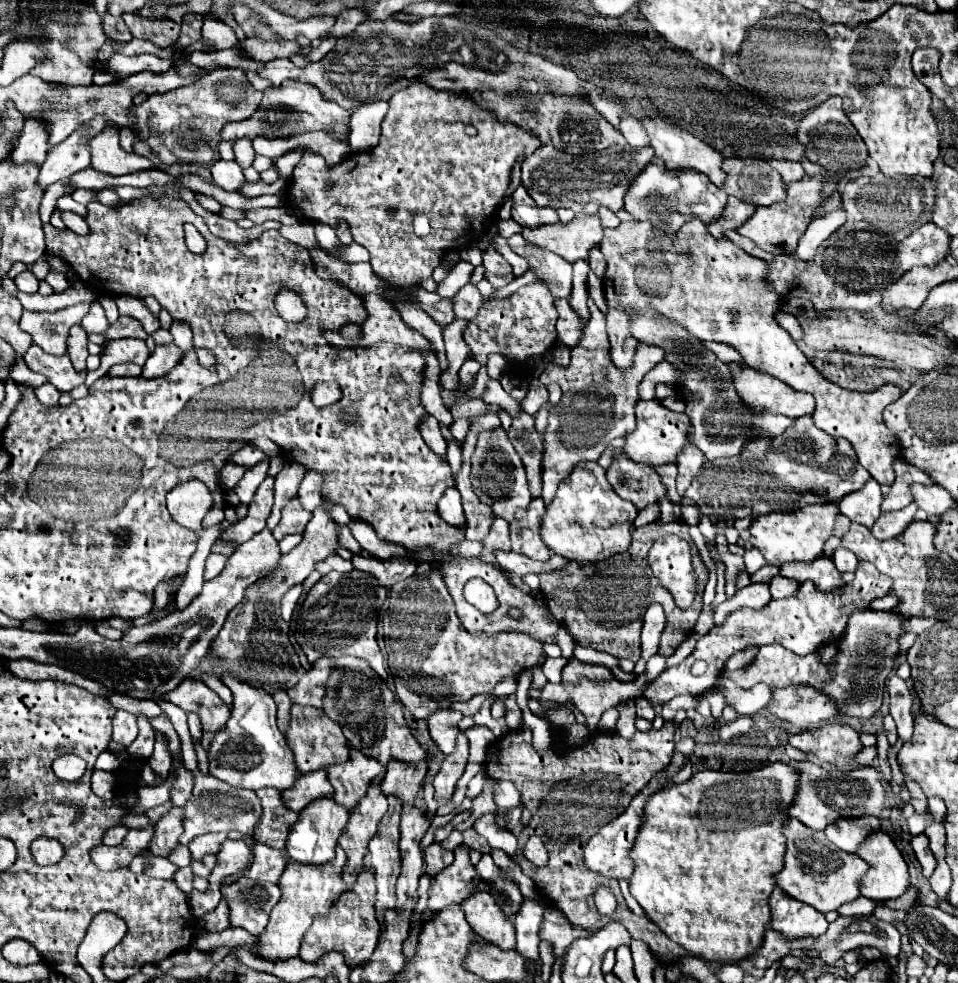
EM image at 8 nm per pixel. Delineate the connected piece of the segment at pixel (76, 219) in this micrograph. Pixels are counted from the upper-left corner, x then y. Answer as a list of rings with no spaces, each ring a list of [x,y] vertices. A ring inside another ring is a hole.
[[[65,212],[65,214],[61,214],[61,220],[63,220],[63,224],[71,230],[71,232],[75,232],[75,234],[89,234],[89,226],[87,226],[87,222],[79,216],[79,214],[73,214],[73,212]]]

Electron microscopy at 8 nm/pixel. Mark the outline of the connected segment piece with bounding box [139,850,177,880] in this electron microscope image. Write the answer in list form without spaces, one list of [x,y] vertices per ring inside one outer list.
[[[147,850],[141,852],[139,856],[145,856],[147,858],[147,864],[145,864],[145,874],[151,876],[151,878],[163,878],[163,880],[171,880],[173,874],[177,872],[173,868],[173,864],[169,864],[167,858],[161,858],[161,856],[151,856]]]

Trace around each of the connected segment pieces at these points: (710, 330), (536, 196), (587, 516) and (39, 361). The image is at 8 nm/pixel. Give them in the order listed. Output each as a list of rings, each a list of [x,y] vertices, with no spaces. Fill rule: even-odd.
[[[697,218],[679,228],[677,240],[679,242],[671,242],[661,228],[635,220],[603,232],[599,248],[607,260],[603,286],[609,306],[607,334],[613,362],[617,362],[619,368],[627,368],[639,344],[629,334],[629,316],[623,308],[645,310],[653,306],[663,316],[669,316],[669,320],[681,322],[693,336],[727,342],[739,348],[749,366],[783,380],[795,390],[809,392],[815,398],[815,426],[835,438],[843,436],[849,440],[859,464],[863,464],[879,484],[893,484],[893,460],[901,450],[899,440],[883,424],[881,412],[901,396],[901,390],[893,384],[885,384],[875,392],[863,394],[843,390],[825,380],[803,356],[793,338],[775,322],[773,314],[781,304],[781,296],[769,292],[769,288],[761,288],[761,276],[765,276],[765,264],[761,264],[761,260],[745,254],[727,238],[713,238]],[[649,238],[657,240],[659,246],[655,250],[649,250]],[[685,254],[691,254],[691,258],[683,258]]]
[[[541,146],[523,162],[521,184],[529,192],[529,196],[539,206],[549,208],[571,208],[575,214],[595,214],[601,206],[611,210],[623,208],[623,196],[629,184],[637,178],[637,174],[653,160],[653,152],[649,146],[643,148],[619,148],[619,150],[603,150],[595,154],[573,156],[557,150],[555,146]]]
[[[581,462],[559,484],[557,494],[541,520],[539,532],[547,548],[555,554],[579,564],[591,564],[629,548],[635,516],[635,504],[617,496],[605,478],[605,470],[597,462]]]
[[[31,346],[27,350],[27,354],[23,356],[23,360],[27,362],[27,366],[33,370],[33,372],[39,372],[43,376],[49,378],[49,382],[57,388],[57,390],[63,390],[63,392],[69,392],[77,386],[81,386],[85,382],[85,370],[83,372],[77,372],[69,360],[67,354],[63,356],[53,356],[53,354],[47,354],[43,352],[41,348],[37,346]]]

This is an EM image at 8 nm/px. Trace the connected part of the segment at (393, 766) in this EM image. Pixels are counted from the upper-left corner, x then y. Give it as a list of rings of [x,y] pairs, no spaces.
[[[391,760],[387,764],[387,774],[381,780],[381,790],[385,794],[399,796],[403,802],[415,802],[415,796],[421,790],[425,774],[427,774],[425,760],[421,760],[417,764]]]

